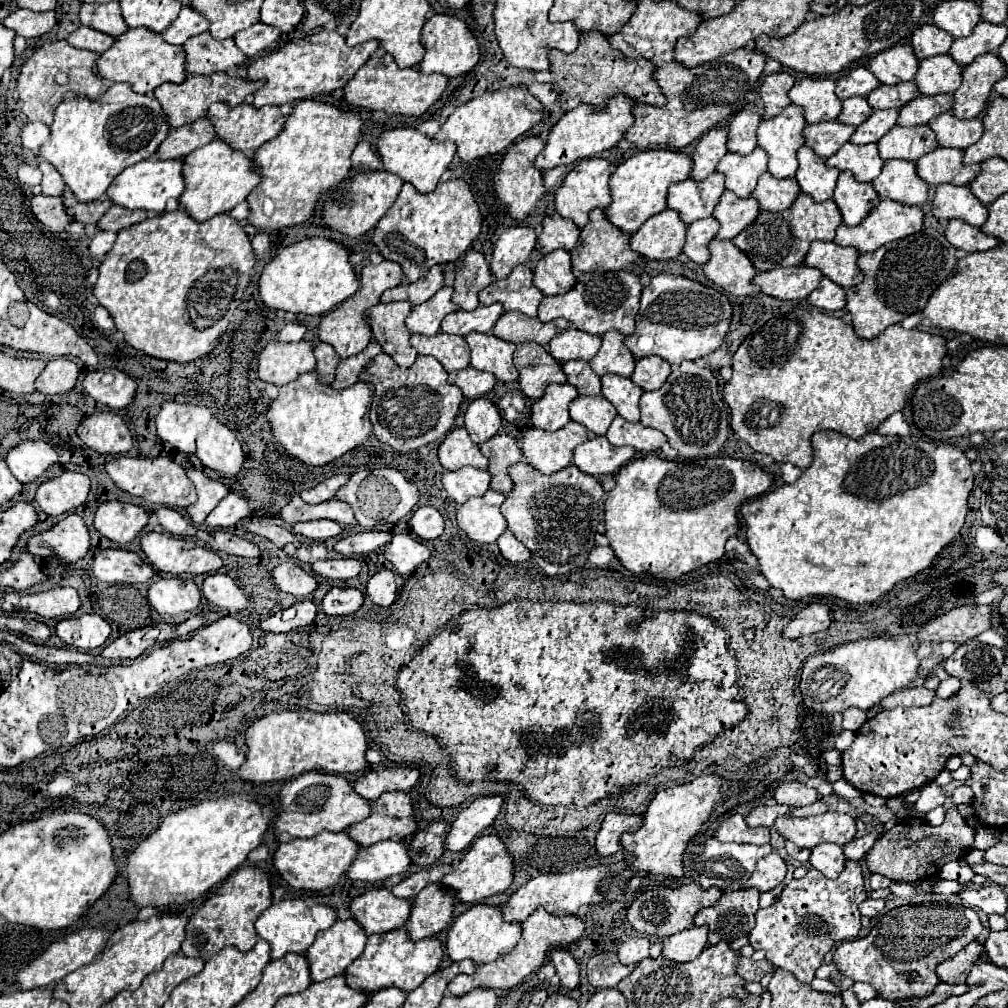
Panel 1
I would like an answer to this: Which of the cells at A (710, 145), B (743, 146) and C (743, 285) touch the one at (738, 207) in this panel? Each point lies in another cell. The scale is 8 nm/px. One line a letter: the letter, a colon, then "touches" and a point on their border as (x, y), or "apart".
A: apart
B: apart
C: touches (723, 239)

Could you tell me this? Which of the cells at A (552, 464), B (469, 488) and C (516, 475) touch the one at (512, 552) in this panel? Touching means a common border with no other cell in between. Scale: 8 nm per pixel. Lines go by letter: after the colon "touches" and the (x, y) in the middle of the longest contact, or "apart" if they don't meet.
A: apart
B: apart
C: touches (520, 541)

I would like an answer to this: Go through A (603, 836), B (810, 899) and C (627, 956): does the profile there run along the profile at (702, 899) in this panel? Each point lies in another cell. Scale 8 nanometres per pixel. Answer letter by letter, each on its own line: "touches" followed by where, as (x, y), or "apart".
A: apart
B: apart
C: touches (644, 936)

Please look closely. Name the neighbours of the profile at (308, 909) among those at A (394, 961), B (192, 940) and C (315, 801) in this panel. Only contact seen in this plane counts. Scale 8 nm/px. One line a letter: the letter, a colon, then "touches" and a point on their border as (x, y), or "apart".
A: apart
B: touches (256, 920)
C: apart

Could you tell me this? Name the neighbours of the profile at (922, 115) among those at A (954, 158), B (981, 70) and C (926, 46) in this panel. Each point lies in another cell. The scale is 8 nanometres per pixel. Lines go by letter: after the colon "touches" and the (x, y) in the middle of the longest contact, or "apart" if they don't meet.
A: apart
B: touches (952, 103)
C: apart

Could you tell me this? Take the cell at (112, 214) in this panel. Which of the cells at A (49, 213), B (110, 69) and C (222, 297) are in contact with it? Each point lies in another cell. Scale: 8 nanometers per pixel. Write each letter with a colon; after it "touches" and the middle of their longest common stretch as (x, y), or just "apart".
A: apart
B: apart
C: touches (132, 225)

